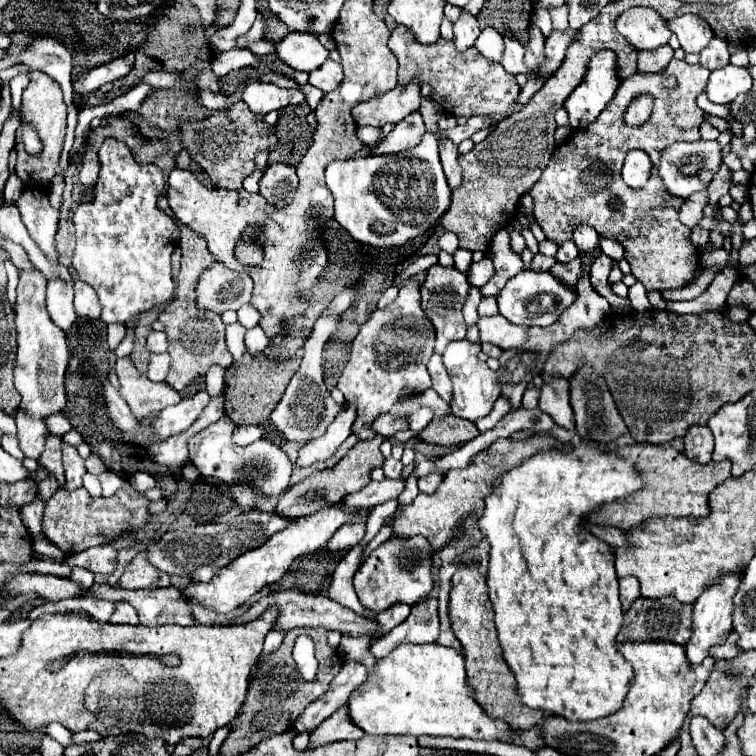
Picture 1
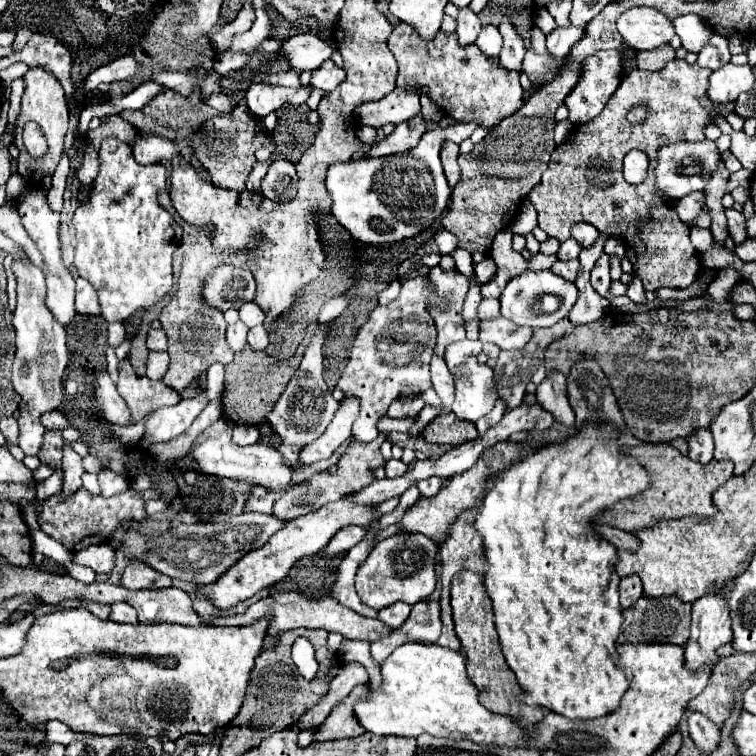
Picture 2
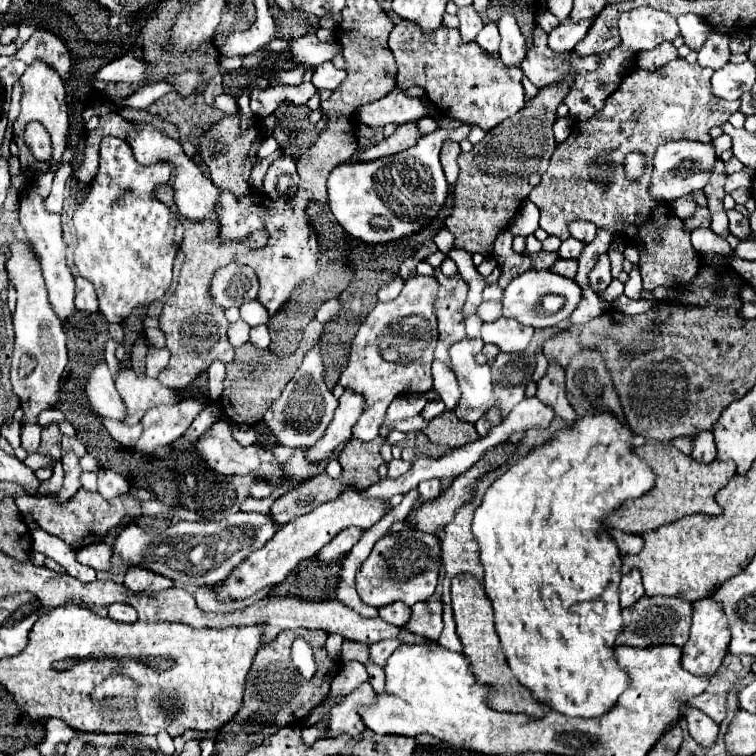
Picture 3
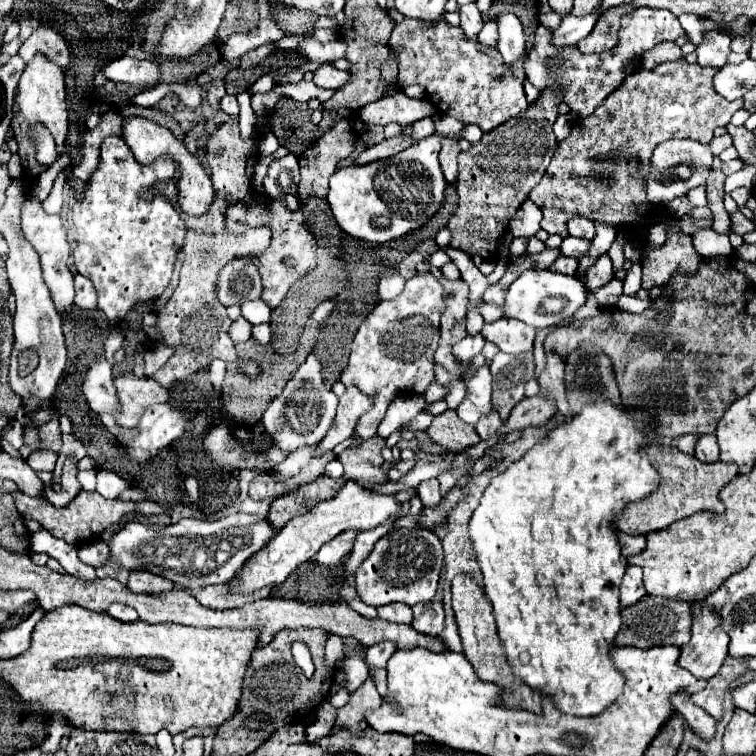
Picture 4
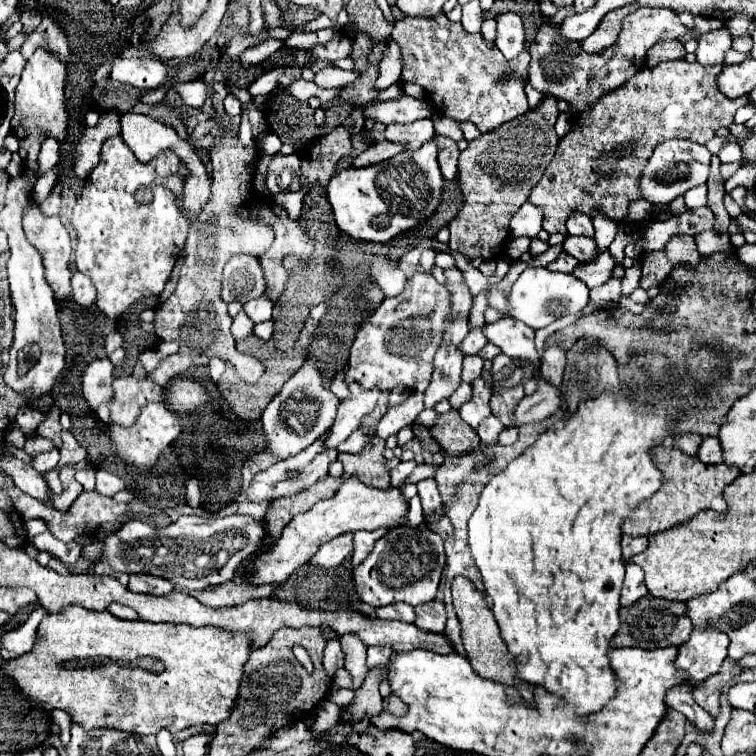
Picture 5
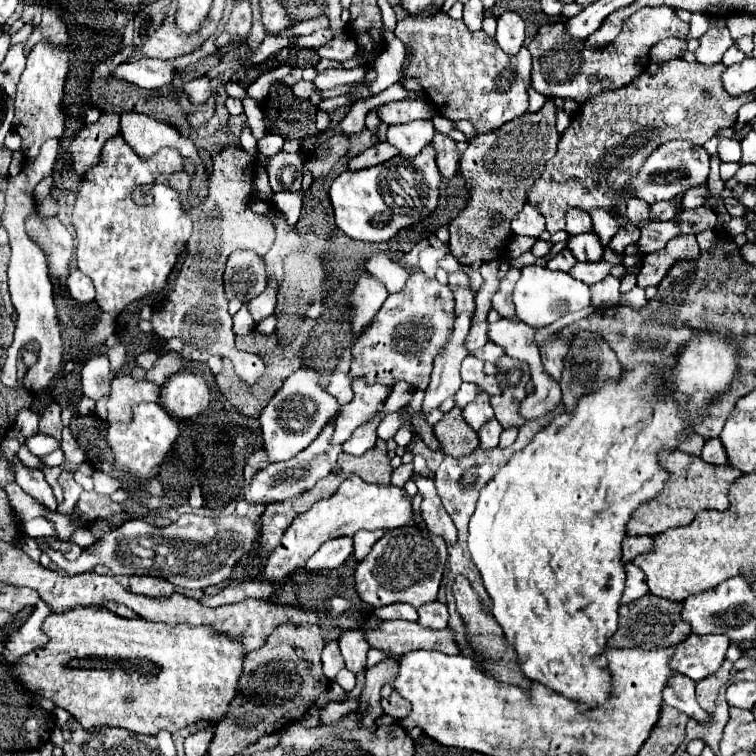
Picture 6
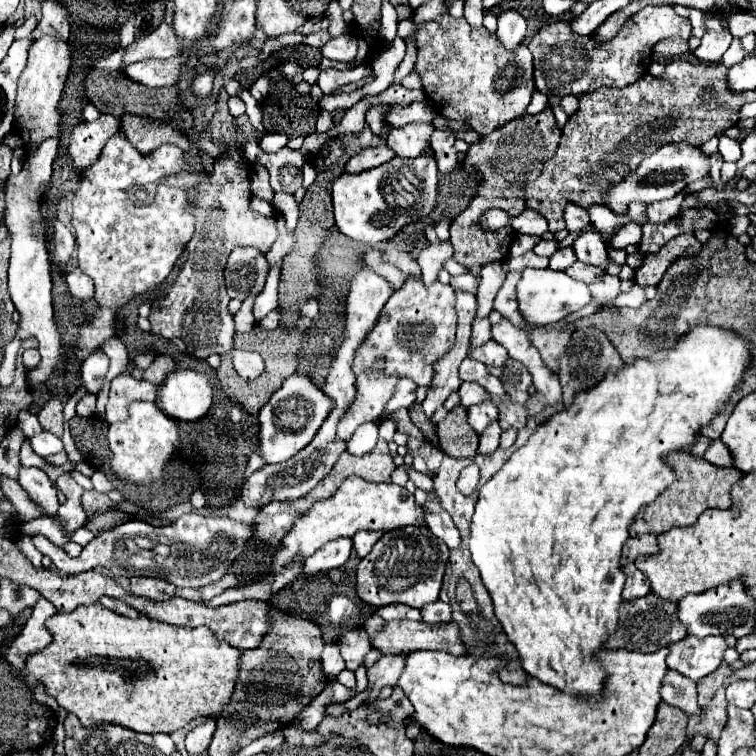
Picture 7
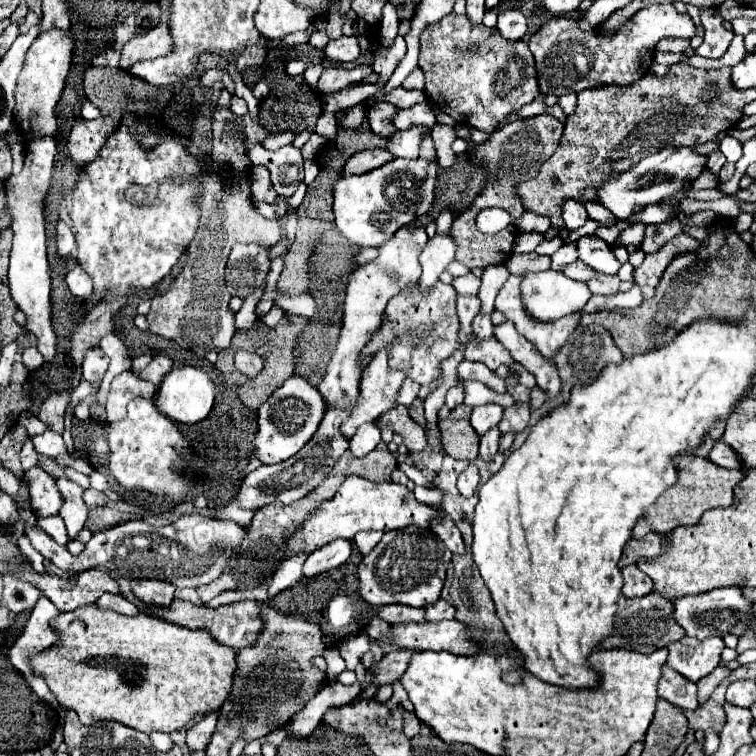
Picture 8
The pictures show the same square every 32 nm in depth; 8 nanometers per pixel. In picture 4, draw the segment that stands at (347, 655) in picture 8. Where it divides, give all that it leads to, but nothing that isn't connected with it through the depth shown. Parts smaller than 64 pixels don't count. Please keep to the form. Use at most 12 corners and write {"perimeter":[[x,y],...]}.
{"perimeter":[[353,637],[343,644],[355,650],[344,659],[344,688],[354,692],[368,678],[369,669],[360,656],[361,645]]}

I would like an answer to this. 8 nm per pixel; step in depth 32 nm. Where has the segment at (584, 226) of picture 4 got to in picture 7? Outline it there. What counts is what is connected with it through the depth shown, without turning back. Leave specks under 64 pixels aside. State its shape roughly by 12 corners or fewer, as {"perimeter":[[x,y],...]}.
{"perimeter":[[568,202],[564,220],[568,232],[578,232],[590,222],[586,208]]}

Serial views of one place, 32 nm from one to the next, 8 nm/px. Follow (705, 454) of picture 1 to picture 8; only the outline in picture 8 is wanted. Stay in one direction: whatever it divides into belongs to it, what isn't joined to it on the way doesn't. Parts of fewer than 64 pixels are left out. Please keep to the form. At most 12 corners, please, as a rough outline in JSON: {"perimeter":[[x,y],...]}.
{"perimeter":[[718,440],[708,456],[722,468],[744,474],[742,458],[724,440]]}

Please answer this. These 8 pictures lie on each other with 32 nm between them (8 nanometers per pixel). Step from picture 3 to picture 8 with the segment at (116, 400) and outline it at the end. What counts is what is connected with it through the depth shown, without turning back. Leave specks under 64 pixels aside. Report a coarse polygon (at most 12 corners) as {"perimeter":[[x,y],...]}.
{"perimeter":[[100,346],[88,348],[82,362],[84,380],[100,384],[108,356]]}

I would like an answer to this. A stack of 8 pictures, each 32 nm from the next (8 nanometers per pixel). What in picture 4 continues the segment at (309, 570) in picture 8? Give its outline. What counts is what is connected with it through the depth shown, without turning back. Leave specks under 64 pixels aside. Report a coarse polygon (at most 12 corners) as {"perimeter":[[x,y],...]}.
{"perimeter":[[342,532],[316,552],[314,562],[336,566],[352,552],[356,532]]}

